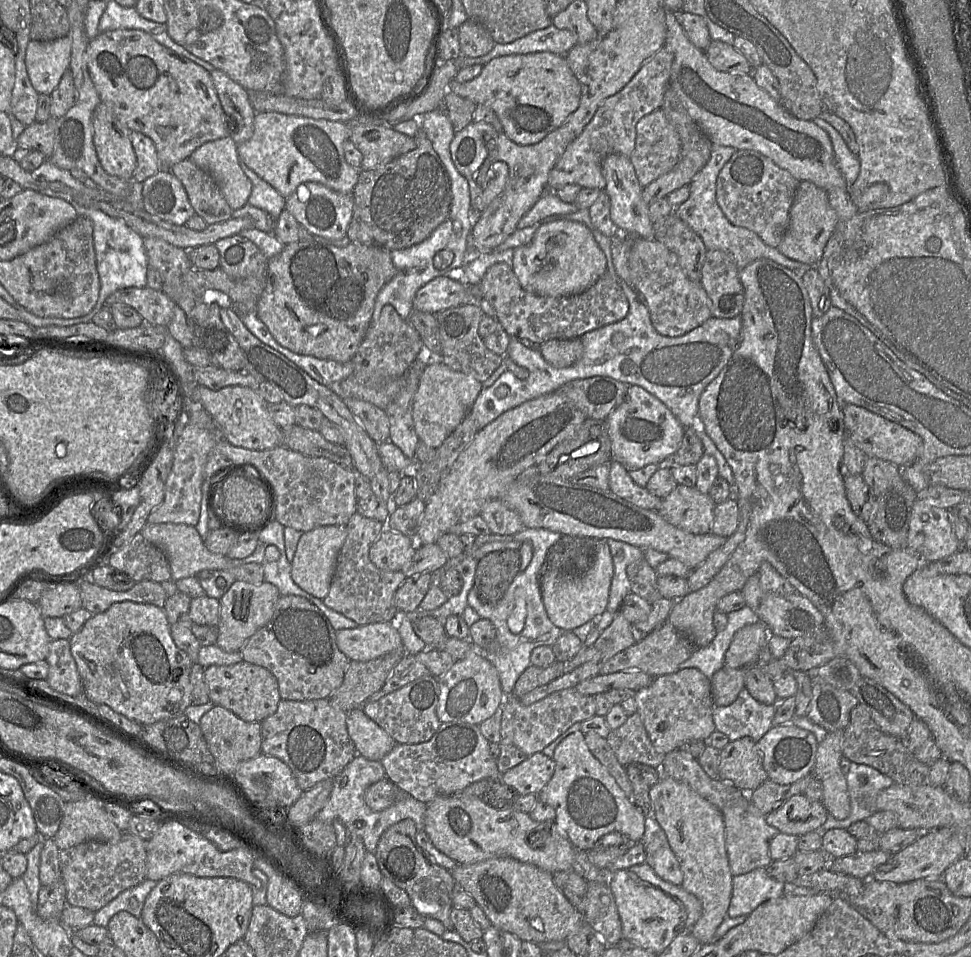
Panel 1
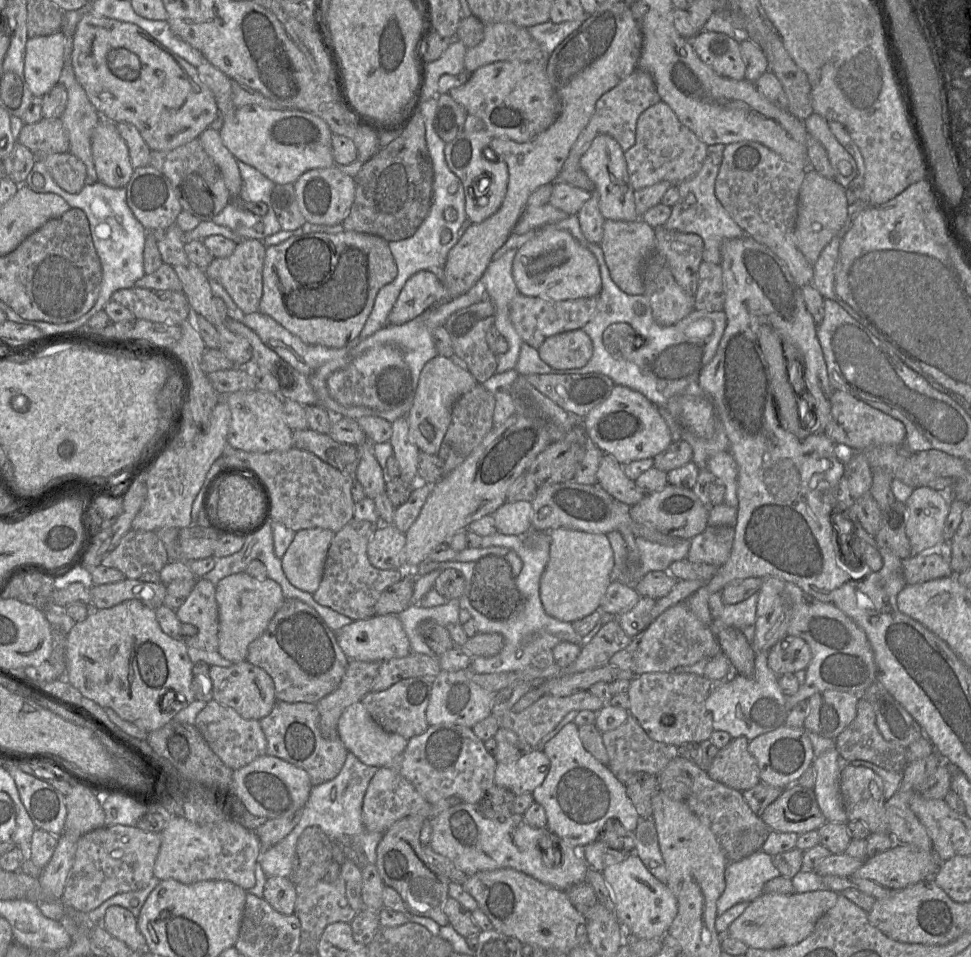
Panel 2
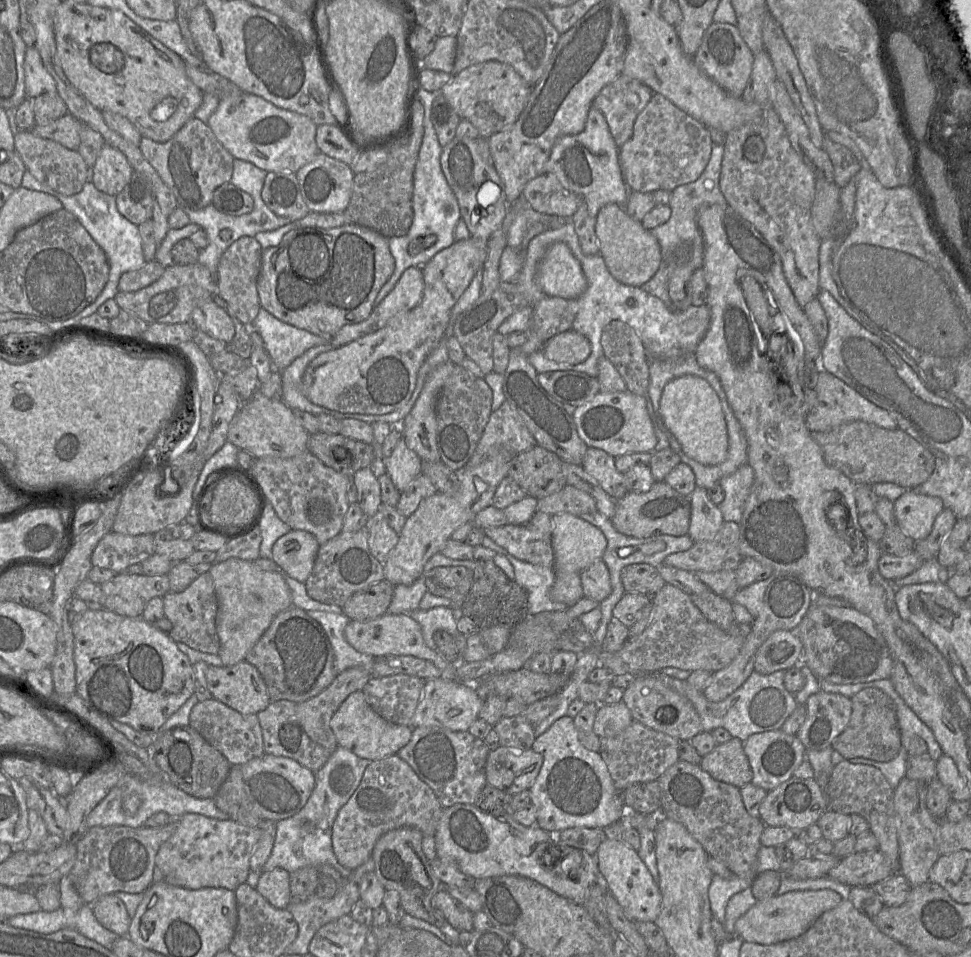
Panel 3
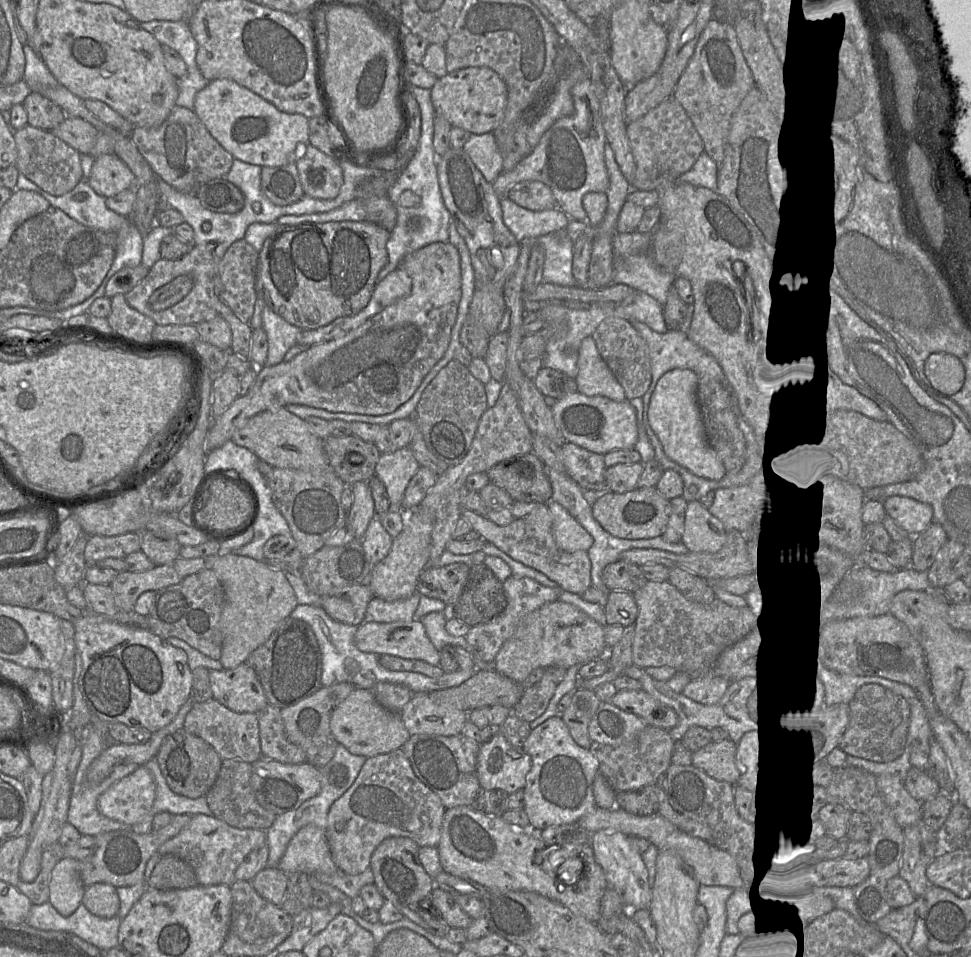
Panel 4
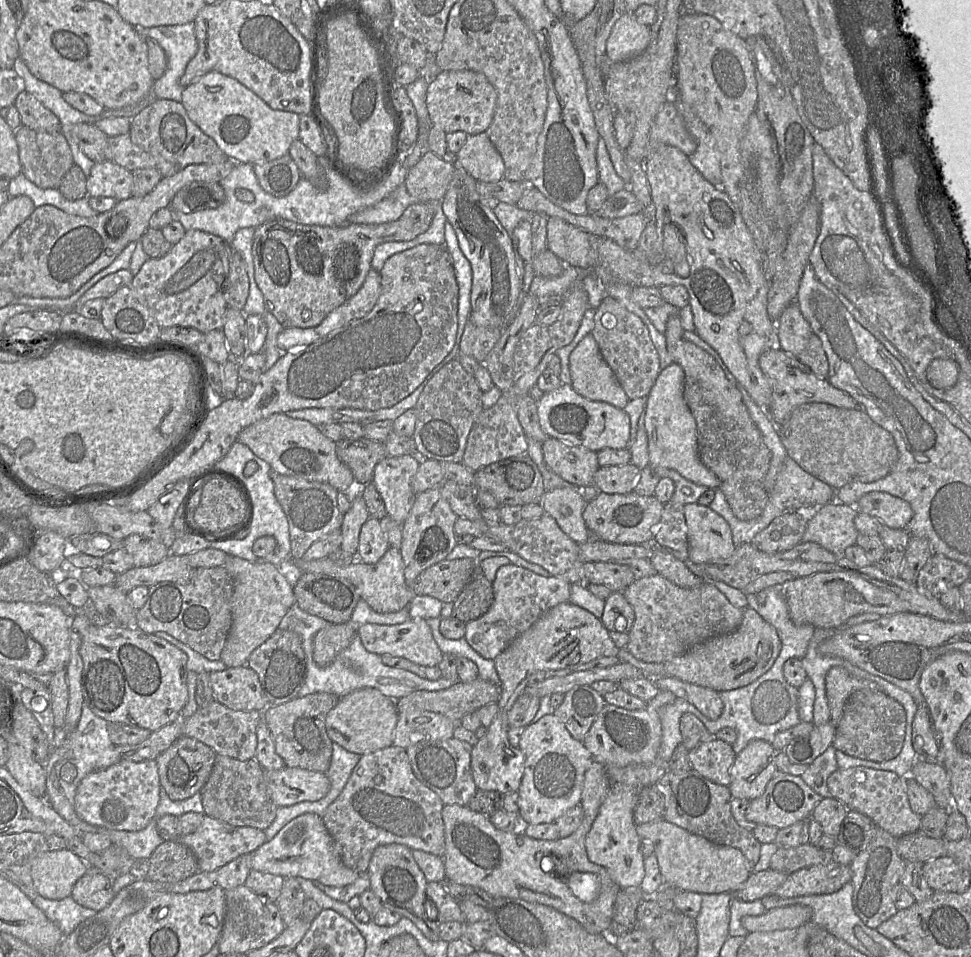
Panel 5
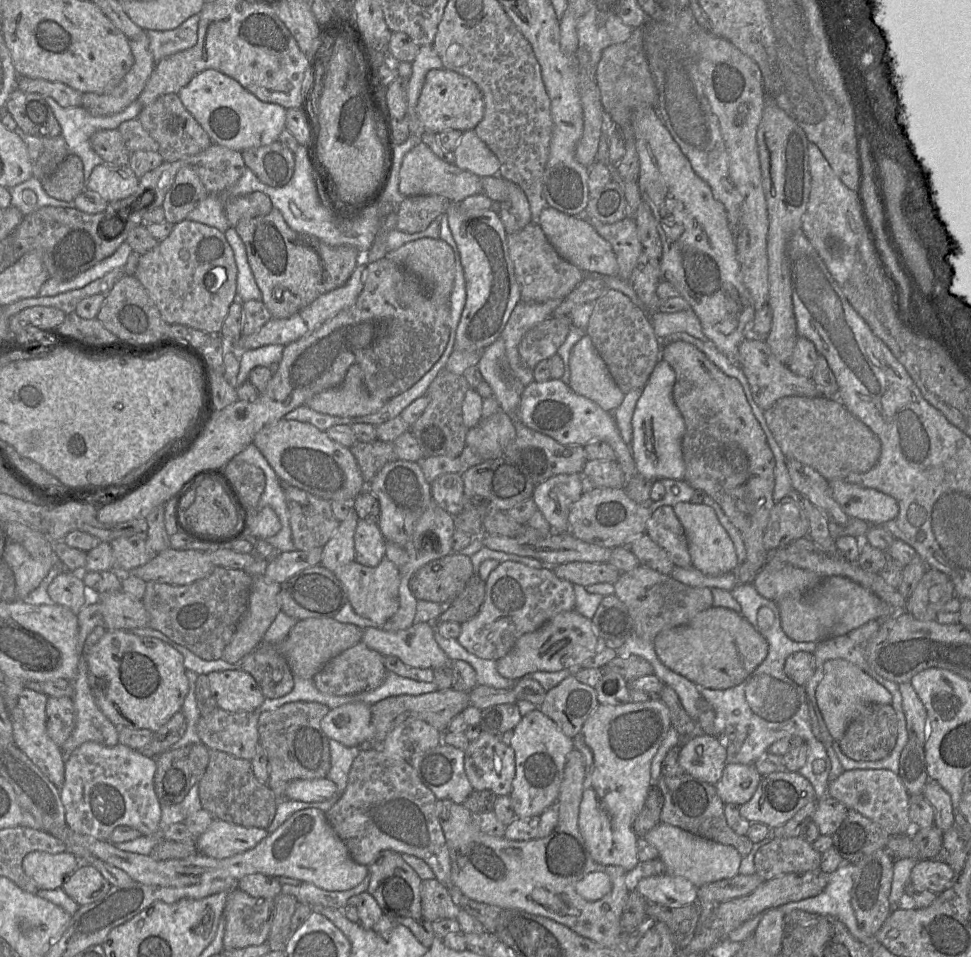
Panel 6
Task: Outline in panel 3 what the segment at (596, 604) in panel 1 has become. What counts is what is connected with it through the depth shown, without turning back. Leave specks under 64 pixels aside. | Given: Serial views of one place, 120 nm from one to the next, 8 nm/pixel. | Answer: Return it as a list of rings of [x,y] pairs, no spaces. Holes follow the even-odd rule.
[[[558,513],[552,516],[552,548],[554,552],[554,583],[549,590],[552,601],[564,603],[567,607],[575,605],[584,597],[581,573],[595,560],[602,558],[607,547],[603,532],[596,526],[570,513]]]

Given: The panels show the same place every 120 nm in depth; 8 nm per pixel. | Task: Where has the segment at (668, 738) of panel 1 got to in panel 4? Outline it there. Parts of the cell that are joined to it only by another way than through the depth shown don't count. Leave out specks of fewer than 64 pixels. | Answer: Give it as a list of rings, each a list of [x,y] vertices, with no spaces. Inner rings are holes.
[[[643,689],[620,690],[610,703],[639,716],[648,726],[669,731],[678,723],[678,715],[671,707],[664,705]]]

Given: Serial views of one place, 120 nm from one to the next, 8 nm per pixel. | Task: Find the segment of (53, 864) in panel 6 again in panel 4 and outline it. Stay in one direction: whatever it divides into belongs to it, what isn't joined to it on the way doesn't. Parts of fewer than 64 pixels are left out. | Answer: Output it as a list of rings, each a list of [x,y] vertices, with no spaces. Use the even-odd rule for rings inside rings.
[[[63,857],[52,870],[48,902],[62,916],[68,917],[82,904],[84,889],[81,862]]]

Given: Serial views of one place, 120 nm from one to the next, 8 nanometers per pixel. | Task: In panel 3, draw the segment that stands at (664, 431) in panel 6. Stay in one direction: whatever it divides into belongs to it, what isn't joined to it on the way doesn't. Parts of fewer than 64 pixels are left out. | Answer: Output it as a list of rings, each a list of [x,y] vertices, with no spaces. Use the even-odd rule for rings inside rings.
[[[684,375],[668,382],[661,395],[659,413],[666,429],[677,439],[682,451],[700,464],[722,463],[728,453],[728,434],[718,395],[703,378]]]

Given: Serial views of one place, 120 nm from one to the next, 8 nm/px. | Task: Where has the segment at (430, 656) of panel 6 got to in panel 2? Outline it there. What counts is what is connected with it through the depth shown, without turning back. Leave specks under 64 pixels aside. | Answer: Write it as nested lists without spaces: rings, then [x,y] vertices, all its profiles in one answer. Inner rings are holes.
[[[386,614],[355,620],[336,631],[339,646],[350,660],[382,662],[412,653],[408,636],[398,615]]]

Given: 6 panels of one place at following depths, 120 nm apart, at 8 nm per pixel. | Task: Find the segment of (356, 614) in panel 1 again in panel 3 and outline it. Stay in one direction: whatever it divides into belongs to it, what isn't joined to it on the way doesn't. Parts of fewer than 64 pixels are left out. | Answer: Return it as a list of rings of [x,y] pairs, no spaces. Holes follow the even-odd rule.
[[[363,527],[356,532],[341,532],[320,545],[311,574],[305,582],[308,595],[319,602],[342,607],[355,593],[385,580],[383,564],[371,553],[369,532]]]

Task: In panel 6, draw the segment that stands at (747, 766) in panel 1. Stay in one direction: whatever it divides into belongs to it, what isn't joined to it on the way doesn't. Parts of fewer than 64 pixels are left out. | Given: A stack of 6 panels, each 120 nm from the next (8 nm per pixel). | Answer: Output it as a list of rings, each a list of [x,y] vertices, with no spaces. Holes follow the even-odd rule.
[[[699,733],[682,743],[678,761],[685,774],[715,785],[727,765],[726,758],[727,748],[722,739]]]

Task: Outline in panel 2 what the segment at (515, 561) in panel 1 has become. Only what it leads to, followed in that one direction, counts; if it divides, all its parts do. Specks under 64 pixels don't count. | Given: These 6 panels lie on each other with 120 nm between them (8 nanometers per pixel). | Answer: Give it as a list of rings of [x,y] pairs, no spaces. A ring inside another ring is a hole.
[[[487,555],[476,561],[468,598],[474,609],[495,621],[515,617],[525,607],[525,598],[516,586],[510,564],[504,557],[496,555]]]

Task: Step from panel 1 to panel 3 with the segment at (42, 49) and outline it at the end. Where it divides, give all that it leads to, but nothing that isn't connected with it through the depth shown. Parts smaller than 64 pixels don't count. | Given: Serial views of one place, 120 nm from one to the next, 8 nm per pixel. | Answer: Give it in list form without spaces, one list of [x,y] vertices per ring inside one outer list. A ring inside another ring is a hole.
[[[35,46],[27,47],[24,58],[25,92],[27,99],[42,94],[58,94],[53,77],[43,66]]]

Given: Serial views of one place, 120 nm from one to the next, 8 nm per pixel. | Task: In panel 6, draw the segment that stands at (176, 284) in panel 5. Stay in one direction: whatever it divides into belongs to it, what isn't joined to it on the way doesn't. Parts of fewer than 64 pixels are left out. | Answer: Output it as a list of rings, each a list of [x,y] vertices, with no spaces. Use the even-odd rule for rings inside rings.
[[[183,220],[152,250],[140,255],[134,276],[147,290],[169,325],[180,324],[220,335],[230,305],[237,298],[237,266],[224,233],[200,222]]]

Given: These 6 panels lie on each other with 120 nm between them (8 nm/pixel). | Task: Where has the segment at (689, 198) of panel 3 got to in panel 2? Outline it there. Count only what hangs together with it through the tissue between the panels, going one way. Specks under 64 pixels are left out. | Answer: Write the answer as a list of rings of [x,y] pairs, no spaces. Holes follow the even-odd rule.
[[[714,144],[707,147],[707,155],[701,169],[696,175],[680,183],[677,187],[679,190],[679,199],[671,207],[671,215],[663,225],[668,230],[673,230],[681,233],[693,233],[700,236],[703,240],[702,261],[709,263],[720,264],[721,262],[721,247],[730,239],[736,239],[745,236],[745,232],[734,222],[726,210],[715,196],[715,182],[718,175],[723,152],[724,144]],[[688,194],[695,196],[696,202],[693,205],[685,203]],[[686,209],[695,209],[694,218],[689,223],[684,223],[681,219],[681,214]]]

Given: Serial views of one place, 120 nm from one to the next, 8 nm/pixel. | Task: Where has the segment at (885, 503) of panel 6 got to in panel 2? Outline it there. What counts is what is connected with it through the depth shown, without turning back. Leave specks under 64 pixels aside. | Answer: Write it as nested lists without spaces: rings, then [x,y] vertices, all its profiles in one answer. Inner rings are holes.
[[[927,487],[914,488],[905,502],[907,507],[906,535],[913,554],[937,550],[944,542],[943,528],[949,513],[947,492]]]

